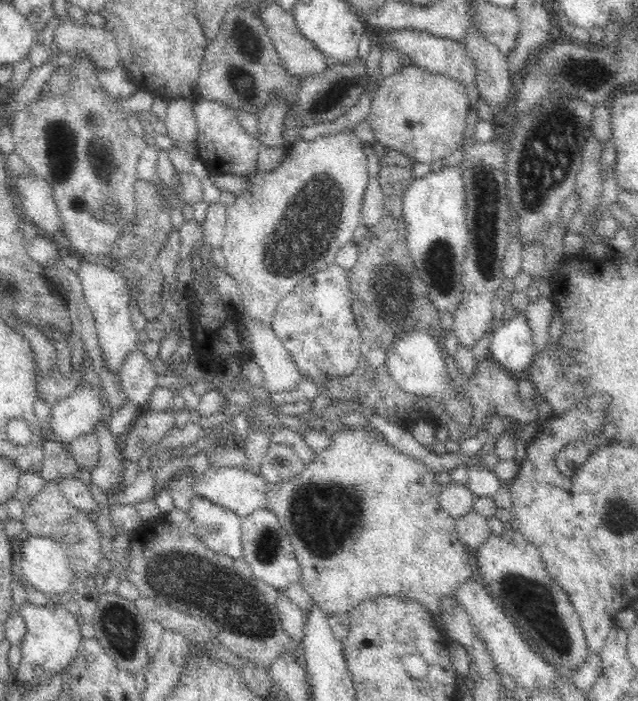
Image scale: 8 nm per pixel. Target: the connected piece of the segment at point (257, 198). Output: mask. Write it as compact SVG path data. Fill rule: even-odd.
M346 130L336 135L318 137L316 140L310 142L304 140L296 141L291 148L286 150L284 158L275 169L258 174L258 176L253 176L250 186L246 190L242 190L241 194L238 193L236 202L232 206L228 206L224 236L220 247L224 251L224 257L226 258L224 272L230 274L240 287L241 309L244 310L247 316L250 316L253 320L260 320L265 324L270 324L278 308L278 304L282 302L282 298L286 298L286 295L294 292L294 288L300 284L303 278L317 274L319 271L327 270L331 265L335 265L338 252L349 244L349 242L353 242L352 239L355 230L364 224L362 208L368 186L369 175L364 144L356 137L354 130Z

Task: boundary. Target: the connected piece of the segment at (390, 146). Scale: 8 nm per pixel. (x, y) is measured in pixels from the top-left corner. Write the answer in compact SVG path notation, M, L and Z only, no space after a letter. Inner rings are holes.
M420 66L406 67L398 73L383 78L380 88L370 100L370 112L365 120L370 124L375 142L382 144L390 152L399 152L413 164L430 164L446 158L461 143L466 132L466 121L471 105L467 90L457 82L452 82L444 74L427 72Z

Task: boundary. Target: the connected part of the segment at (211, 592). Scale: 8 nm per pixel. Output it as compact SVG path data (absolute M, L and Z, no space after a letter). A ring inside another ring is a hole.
M180 509L164 513L162 518L149 521L148 525L142 524L133 533L132 544L125 556L131 558L127 580L138 589L140 597L202 621L230 652L251 660L253 664L271 666L282 651L299 651L300 646L286 634L279 621L275 604L280 592L257 579L245 558L233 559L210 549L198 535L194 519Z

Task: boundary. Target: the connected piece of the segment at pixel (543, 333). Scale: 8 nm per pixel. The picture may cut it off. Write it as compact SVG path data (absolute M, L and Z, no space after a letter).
M541 296L537 301L530 302L524 311L530 322L534 337L536 351L539 352L547 346L549 326L554 311L554 304L550 296Z

